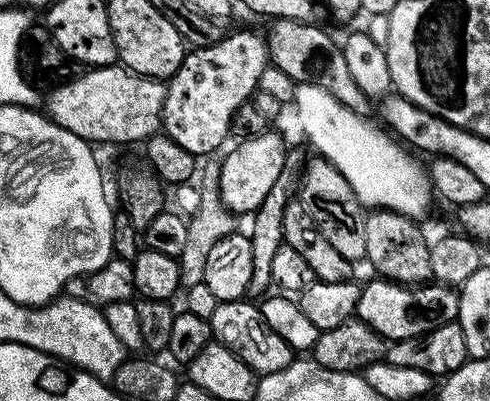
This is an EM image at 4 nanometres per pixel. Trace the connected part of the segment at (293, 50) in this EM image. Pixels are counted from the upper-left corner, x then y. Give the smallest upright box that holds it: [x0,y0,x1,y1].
[269,19,372,117]

